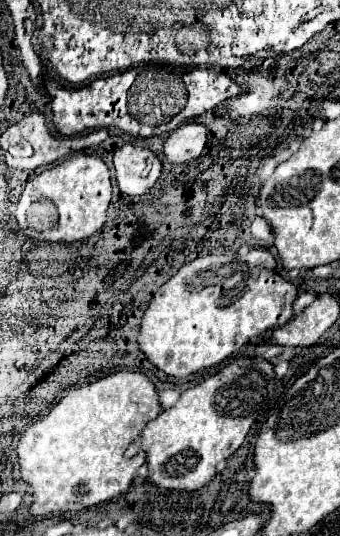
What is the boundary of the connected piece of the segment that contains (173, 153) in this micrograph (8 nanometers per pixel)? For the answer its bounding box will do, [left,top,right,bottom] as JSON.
[164,123,206,163]

